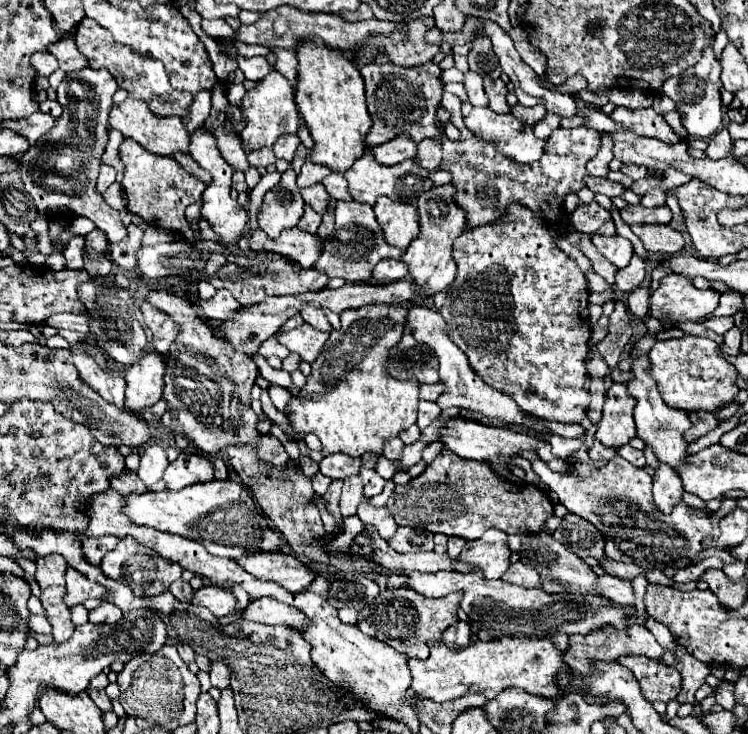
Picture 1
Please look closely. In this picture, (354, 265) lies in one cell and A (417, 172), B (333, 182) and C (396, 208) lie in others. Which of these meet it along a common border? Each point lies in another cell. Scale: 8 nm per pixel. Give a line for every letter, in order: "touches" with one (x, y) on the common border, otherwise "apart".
A: touches (362, 202)
B: touches (345, 200)
C: touches (382, 231)

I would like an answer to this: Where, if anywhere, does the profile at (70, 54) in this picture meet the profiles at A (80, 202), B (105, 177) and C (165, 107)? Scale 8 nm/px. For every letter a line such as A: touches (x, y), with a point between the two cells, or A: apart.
A: touches (77, 70)
B: apart
C: touches (79, 49)

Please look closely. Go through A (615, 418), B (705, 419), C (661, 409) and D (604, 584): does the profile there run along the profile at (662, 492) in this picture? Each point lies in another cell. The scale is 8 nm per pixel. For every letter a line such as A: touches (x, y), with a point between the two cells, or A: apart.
A: apart
B: apart
C: touches (670, 466)
D: apart

